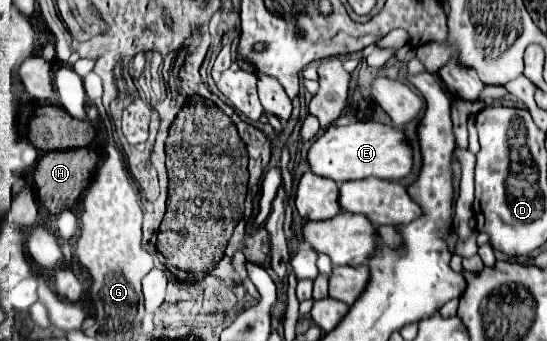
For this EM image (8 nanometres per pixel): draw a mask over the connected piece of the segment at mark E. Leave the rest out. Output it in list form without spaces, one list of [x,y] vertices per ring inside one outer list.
[[[361,121],[345,127],[331,125],[325,133],[321,133],[309,149],[309,165],[321,177],[331,177],[335,183],[355,181],[355,179],[387,179],[401,181],[413,171],[413,149],[401,129],[395,129],[385,123]]]

